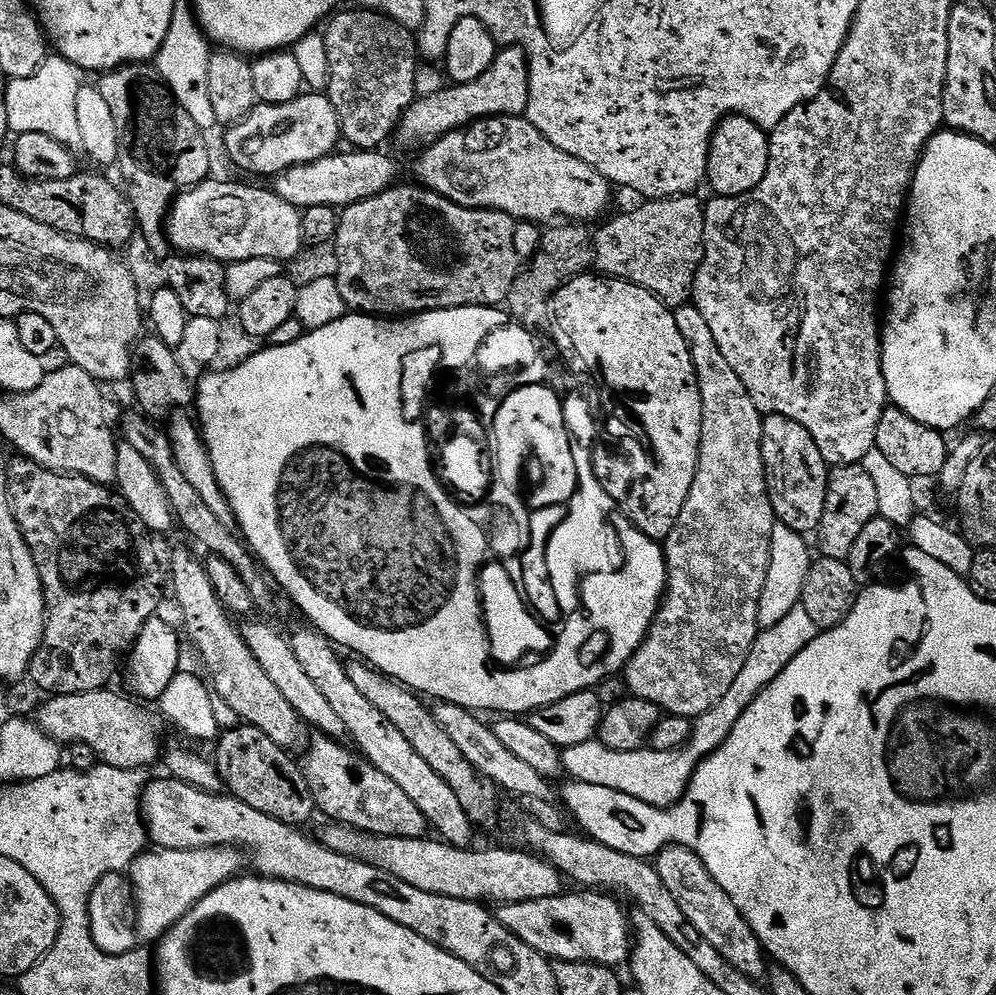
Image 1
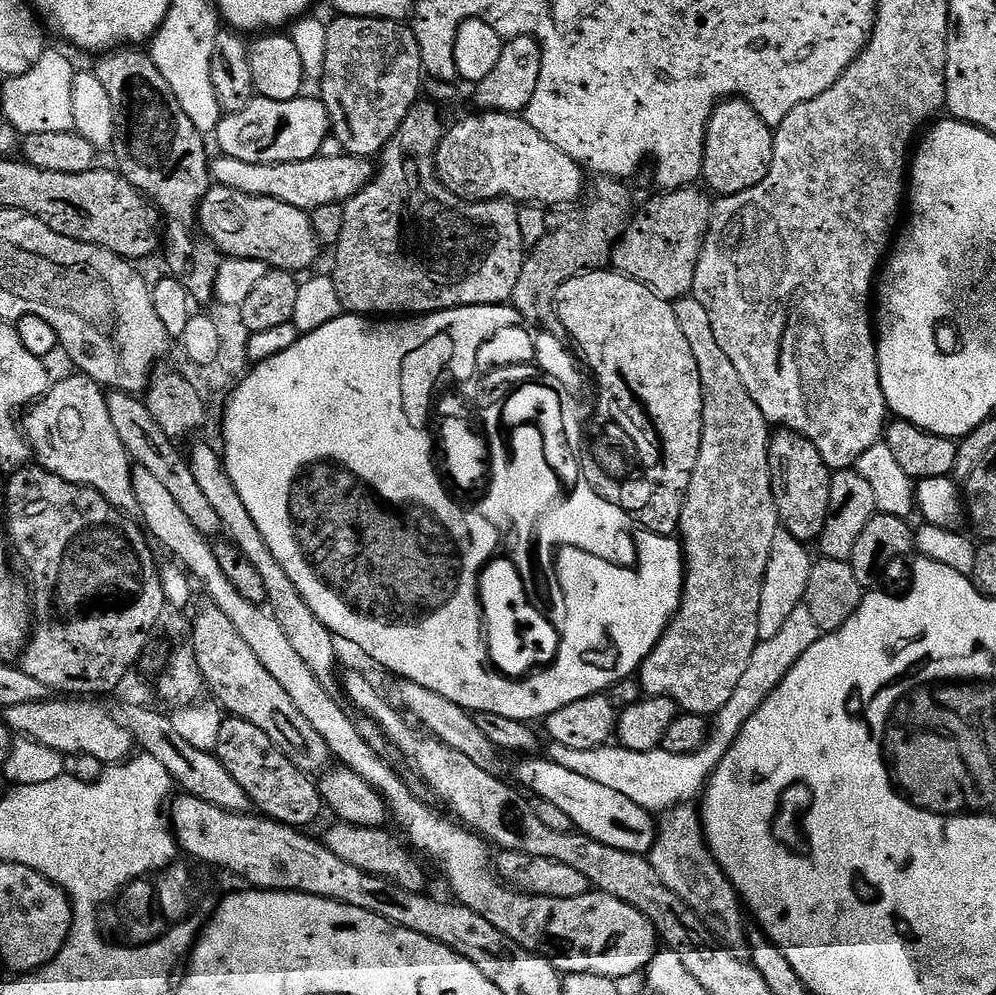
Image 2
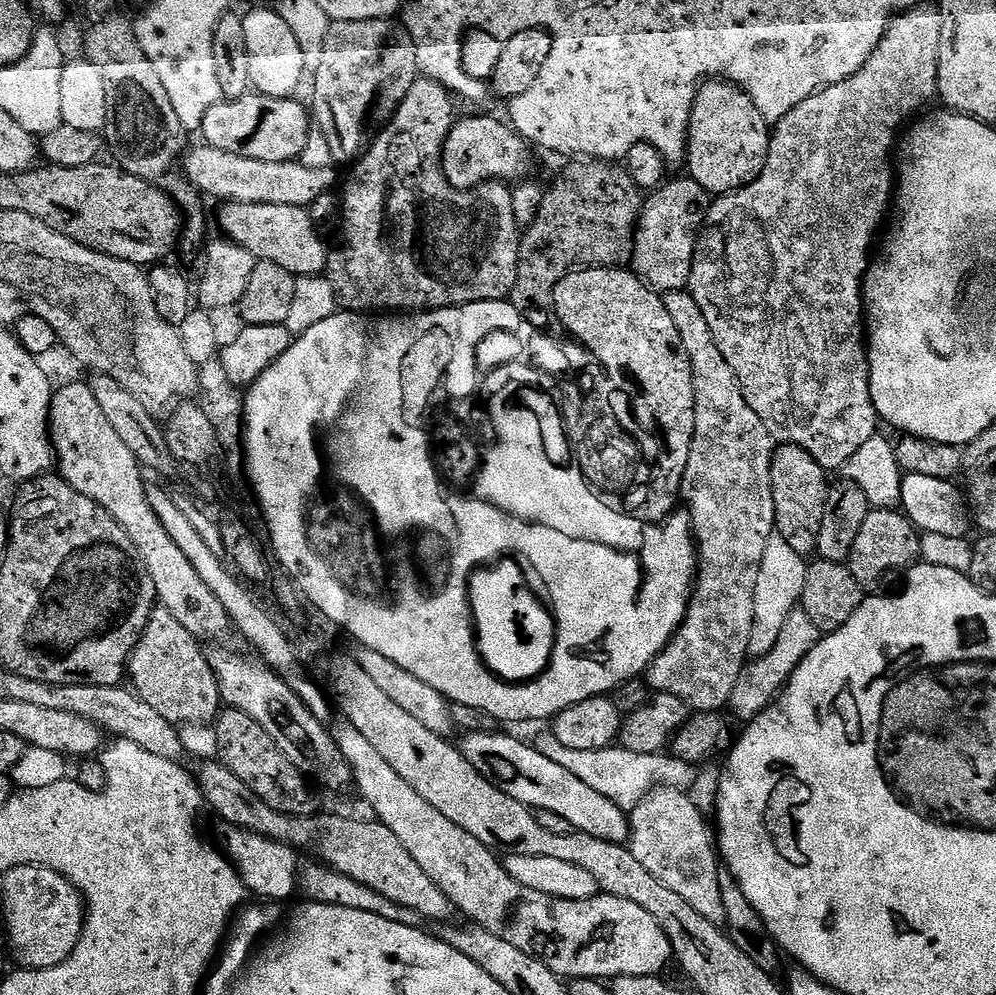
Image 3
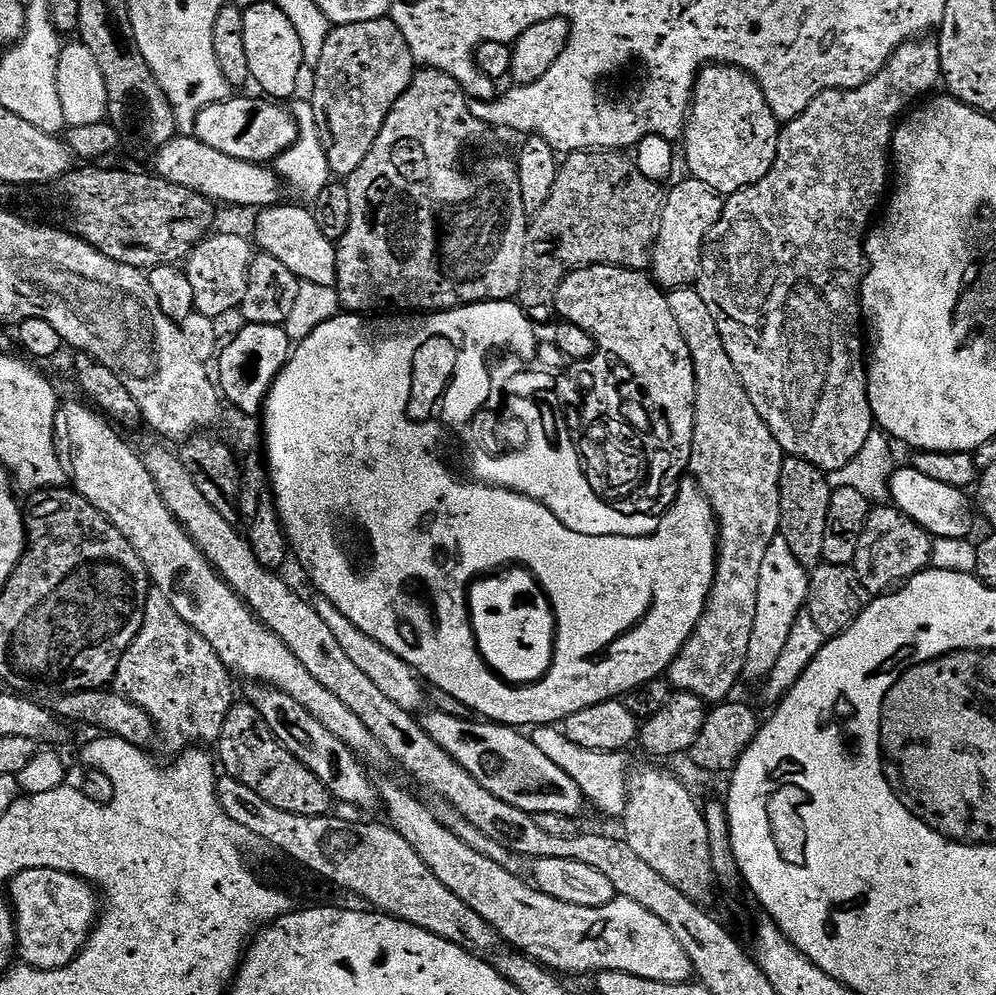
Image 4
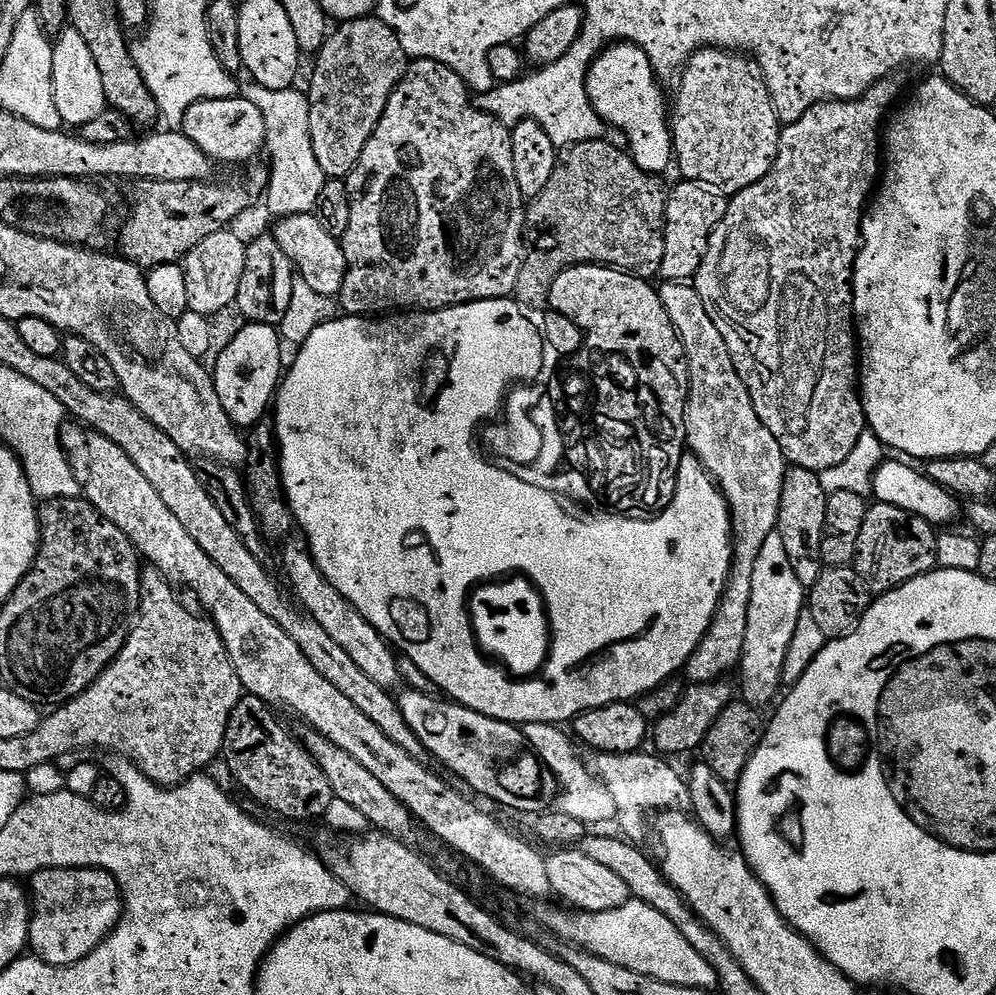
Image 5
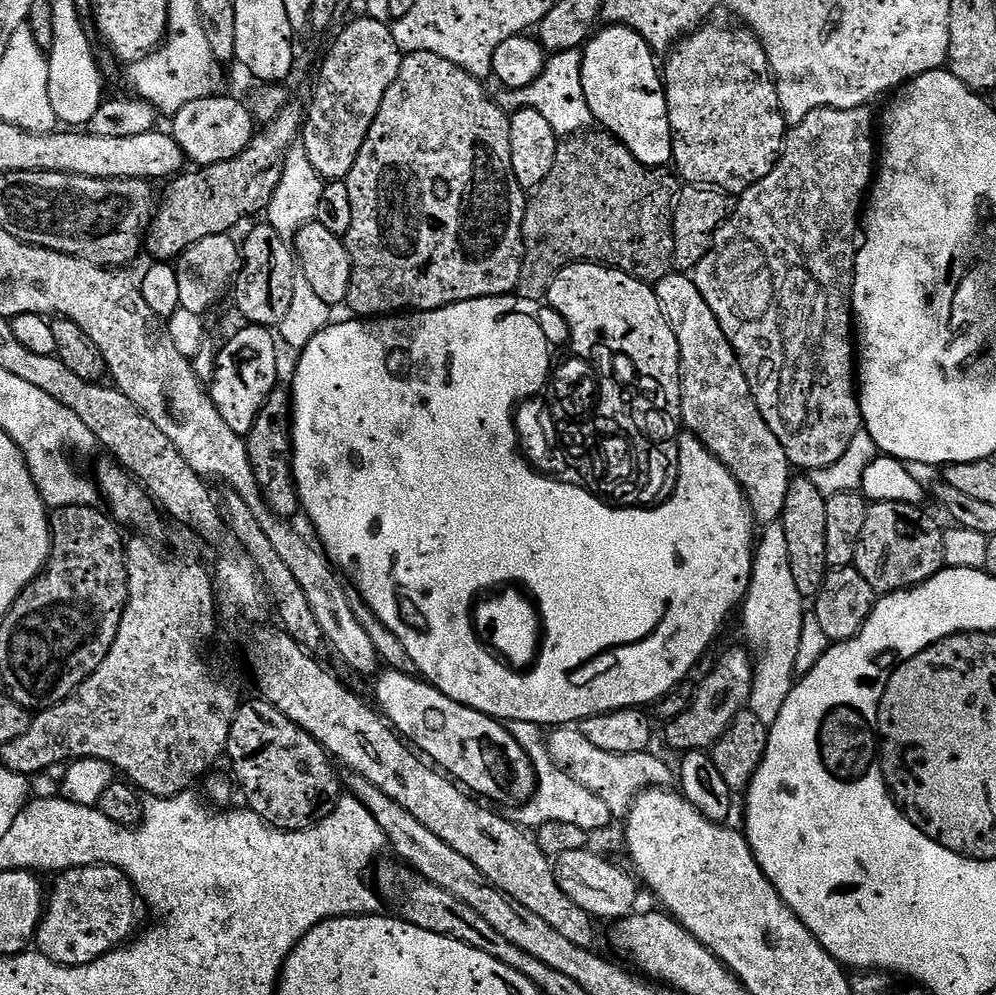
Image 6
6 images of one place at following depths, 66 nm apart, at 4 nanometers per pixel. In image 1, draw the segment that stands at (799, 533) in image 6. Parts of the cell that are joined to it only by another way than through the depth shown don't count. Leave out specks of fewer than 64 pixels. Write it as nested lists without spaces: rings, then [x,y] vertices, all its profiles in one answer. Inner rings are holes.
[[[765,415],[763,422],[762,462],[768,476],[768,493],[777,521],[801,534],[815,533],[826,510],[830,465],[822,458],[818,442],[810,438],[810,430],[794,422],[794,418]]]

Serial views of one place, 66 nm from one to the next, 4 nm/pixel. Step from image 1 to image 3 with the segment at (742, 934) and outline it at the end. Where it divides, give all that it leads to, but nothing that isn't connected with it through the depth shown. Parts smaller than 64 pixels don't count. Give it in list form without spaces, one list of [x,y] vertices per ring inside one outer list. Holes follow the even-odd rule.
[[[663,786],[648,793],[648,797],[630,812],[630,847],[634,858],[662,882],[662,886],[670,886],[674,894],[684,898],[708,922],[723,927],[728,920],[723,898],[720,874],[722,866],[716,847],[716,838],[711,823],[704,818],[695,802],[688,797],[687,791]]]

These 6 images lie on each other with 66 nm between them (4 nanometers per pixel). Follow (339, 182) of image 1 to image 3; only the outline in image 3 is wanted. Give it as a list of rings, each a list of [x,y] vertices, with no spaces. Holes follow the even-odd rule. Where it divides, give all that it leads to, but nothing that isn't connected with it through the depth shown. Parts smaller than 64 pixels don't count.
[[[207,146],[199,147],[193,147],[183,157],[183,175],[201,194],[205,197],[213,196],[219,202],[307,208],[314,202],[314,198],[337,187],[336,176],[331,167],[311,169],[310,166],[294,160],[258,162],[254,158],[242,158],[242,154],[230,154],[226,150]]]

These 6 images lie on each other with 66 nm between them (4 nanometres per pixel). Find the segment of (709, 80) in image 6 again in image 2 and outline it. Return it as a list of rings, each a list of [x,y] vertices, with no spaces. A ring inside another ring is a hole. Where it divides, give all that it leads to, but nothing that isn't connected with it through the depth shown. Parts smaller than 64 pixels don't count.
[[[729,98],[716,105],[712,111],[712,117],[708,119],[708,129],[704,139],[704,171],[702,173],[703,183],[708,183],[707,187],[711,189],[717,197],[733,196],[739,192],[750,190],[766,178],[770,170],[772,161],[772,137],[773,129],[748,105],[747,100],[743,98]]]

